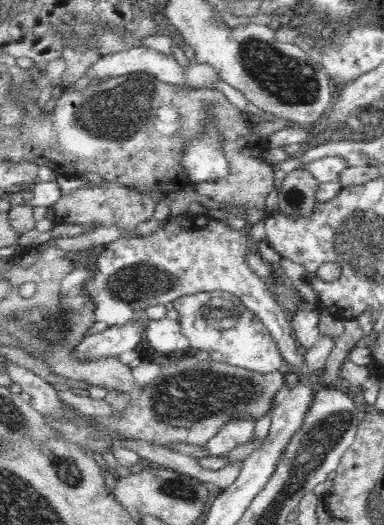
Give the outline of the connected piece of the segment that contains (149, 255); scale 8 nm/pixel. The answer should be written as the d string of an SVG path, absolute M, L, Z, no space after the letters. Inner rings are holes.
M185 212L177 216L168 216L155 233L151 235L131 235L119 237L107 243L95 255L96 266L84 271L84 289L93 298L95 304L95 319L87 329L88 335L98 334L112 327L121 327L133 319L135 309L147 309L155 305L165 305L174 302L181 296L192 293L221 290L236 295L269 329L277 340L283 360L297 367L300 373L304 366L304 355L297 352L295 336L293 335L290 318L268 288L267 280L259 277L248 265L248 257L255 252L255 246L250 237L220 218L214 218L207 213L192 214Z

